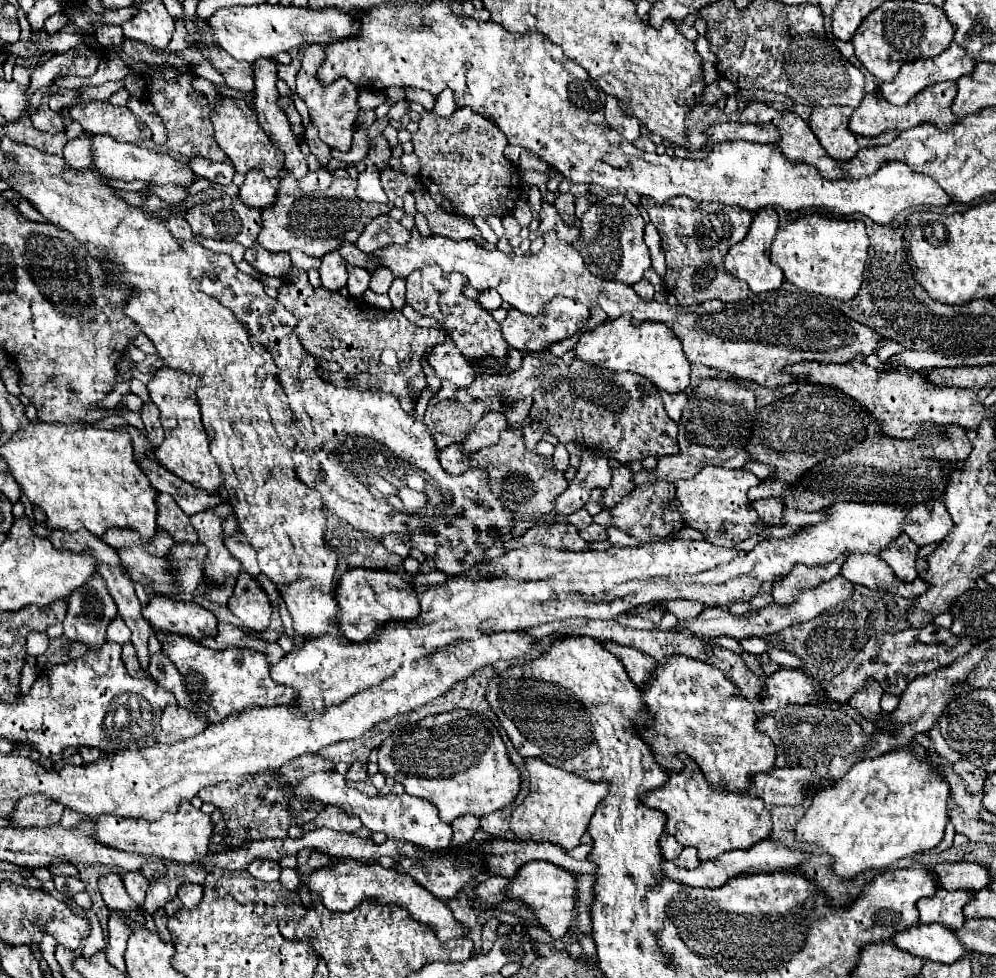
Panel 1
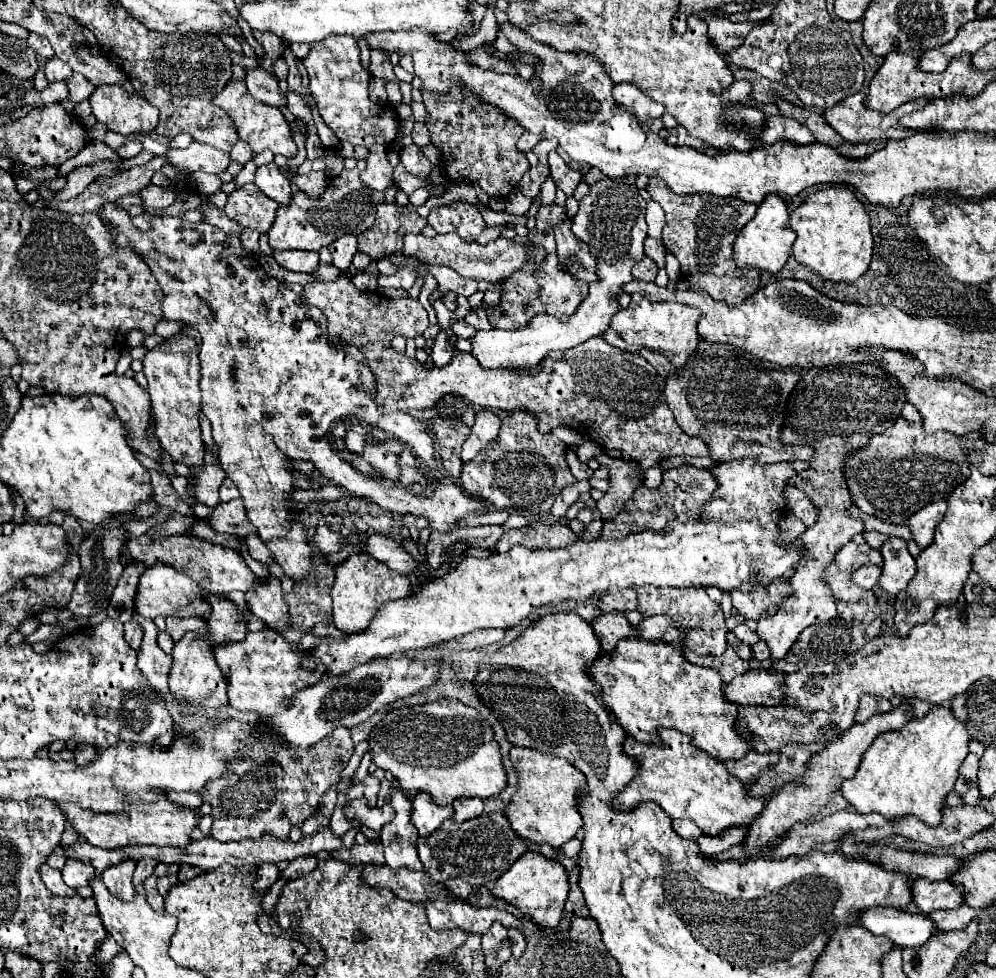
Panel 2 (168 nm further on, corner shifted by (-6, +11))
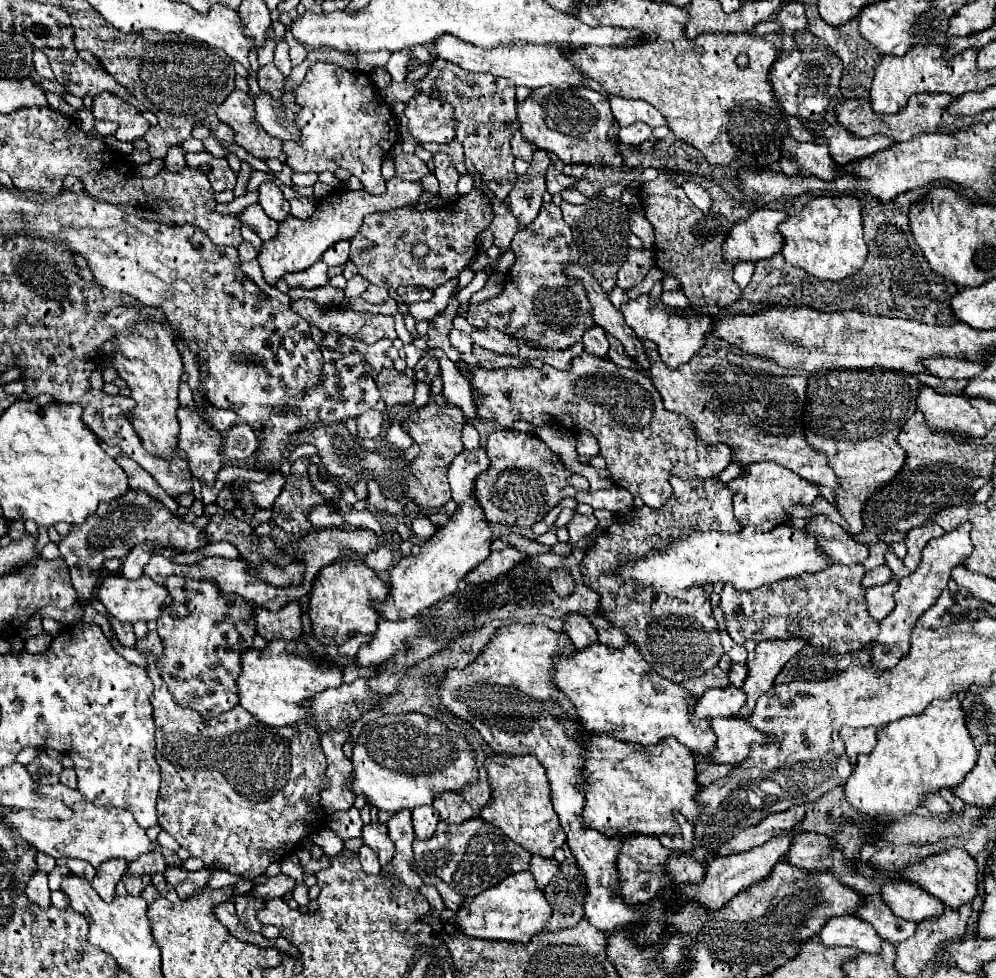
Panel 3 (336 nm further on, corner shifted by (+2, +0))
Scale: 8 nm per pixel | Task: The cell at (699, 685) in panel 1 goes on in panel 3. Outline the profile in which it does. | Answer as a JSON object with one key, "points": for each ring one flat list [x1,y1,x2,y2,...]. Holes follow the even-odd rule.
{"points":[[594,642,588,650,574,650,568,656,558,654,554,656,552,682,572,700,580,726,594,734,608,734,622,742,642,746,674,736,700,758,708,758,708,752,716,746,710,720,694,718,696,700,690,692,686,692,680,684,658,676,634,644,608,648]]}

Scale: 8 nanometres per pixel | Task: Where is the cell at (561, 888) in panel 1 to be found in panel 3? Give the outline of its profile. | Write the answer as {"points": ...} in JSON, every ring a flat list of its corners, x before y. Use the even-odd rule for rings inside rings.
{"points":[[520,872,504,878,500,884,484,890,476,898,464,900,460,910,450,918,450,924,462,930,466,936,482,940,502,940,502,942,530,942,530,938,544,930,550,918,550,906,544,894,536,888,530,872]]}

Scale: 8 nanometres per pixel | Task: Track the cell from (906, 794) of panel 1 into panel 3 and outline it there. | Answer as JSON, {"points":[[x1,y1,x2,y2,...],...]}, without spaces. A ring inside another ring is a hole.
{"points":[[952,696,948,700,930,702,930,706,922,714,902,718,902,720,882,726,878,730,876,738,878,738,876,748,870,754,858,756,856,770,852,772,852,776,848,778,848,782,844,786,846,800,856,810,870,814,870,816,912,814,922,804,926,794,938,792,942,786,958,786,964,780,964,776,976,766,976,760,978,760,978,750,974,748,974,742,966,730,964,712,962,712,958,696]]}

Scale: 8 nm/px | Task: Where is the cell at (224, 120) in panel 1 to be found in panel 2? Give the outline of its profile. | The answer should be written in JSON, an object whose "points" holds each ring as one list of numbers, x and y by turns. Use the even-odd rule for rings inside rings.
{"points":[[228,81,228,87,224,87,224,91,220,91,220,95,216,95,214,103,230,115,230,119,234,121,234,127,238,131,238,137,242,141,246,141,254,153,262,153,262,151,270,149,274,155,284,155,288,159,296,155,296,143,292,141,290,127,288,127,284,115,280,113,280,109,264,107,264,103,256,103,256,99,252,99,252,95,248,93,248,89,242,81]]}

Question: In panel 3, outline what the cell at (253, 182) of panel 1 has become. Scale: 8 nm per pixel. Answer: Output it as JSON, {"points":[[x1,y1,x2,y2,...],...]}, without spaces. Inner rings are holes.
{"points":[[264,182,260,188,258,188,258,192,260,192,260,206,264,208,264,212,272,218,272,220,276,220,276,222,282,222,284,218,288,218,288,214,290,214,290,204,288,204,288,200,284,198,284,194,282,194,282,190,276,186,276,182]]}

